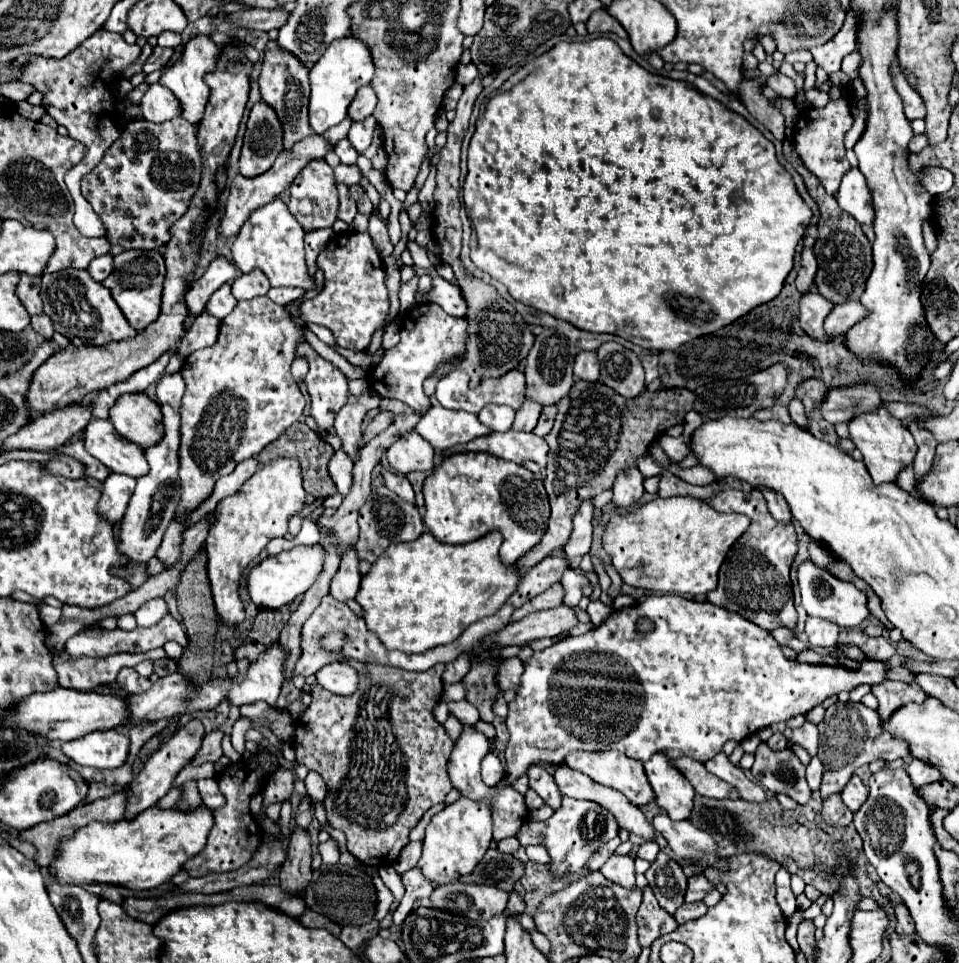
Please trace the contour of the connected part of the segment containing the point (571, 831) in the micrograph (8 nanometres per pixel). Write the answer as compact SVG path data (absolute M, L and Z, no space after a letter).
M564 797L562 805L554 815L546 821L526 821L518 833L520 845L544 845L550 855L550 873L552 877L574 875L586 871L586 863L596 853L600 845L614 839L618 835L618 823L610 811L602 809L598 803L578 801Z

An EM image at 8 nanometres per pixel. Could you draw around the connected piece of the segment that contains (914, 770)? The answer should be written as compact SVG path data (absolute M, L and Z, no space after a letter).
M912 759L908 763L906 773L910 775L910 779L912 779L912 783L916 787L922 787L926 783L934 783L934 781L940 781L942 779L942 775L938 773L938 769L932 769L930 765L926 765L926 763L918 761L918 759Z

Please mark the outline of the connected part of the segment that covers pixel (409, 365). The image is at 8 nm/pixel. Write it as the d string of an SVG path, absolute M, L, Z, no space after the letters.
M434 303L414 305L410 313L404 315L400 343L388 349L382 361L368 373L370 389L380 399L398 399L410 405L416 413L424 415L428 409L428 397L424 395L422 389L424 379L428 379L440 365L452 363L454 359L466 355L466 337L468 337L466 319L450 317L444 313L440 305Z

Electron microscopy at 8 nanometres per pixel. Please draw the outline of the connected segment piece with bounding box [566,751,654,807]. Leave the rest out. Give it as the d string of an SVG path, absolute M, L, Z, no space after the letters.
M572 751L566 757L566 765L588 775L592 781L604 785L604 787L612 787L620 793L624 793L628 797L630 803L642 807L650 801L654 801L654 791L650 789L650 783L646 781L646 771L644 765L640 761L634 761L630 757L626 757L624 753L618 751L596 751L596 753L588 753L588 751Z

